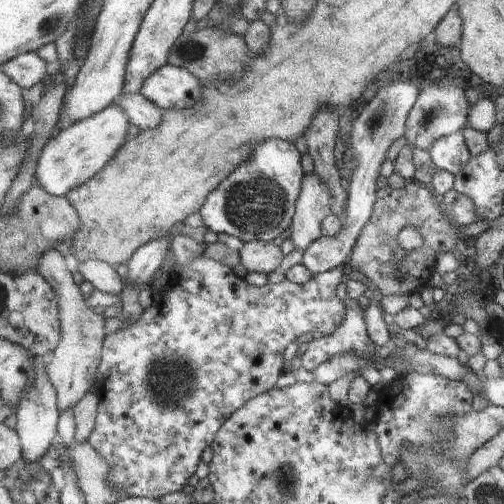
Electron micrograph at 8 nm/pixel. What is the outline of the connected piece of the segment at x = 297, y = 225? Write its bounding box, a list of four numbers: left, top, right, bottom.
[289,172,330,253]

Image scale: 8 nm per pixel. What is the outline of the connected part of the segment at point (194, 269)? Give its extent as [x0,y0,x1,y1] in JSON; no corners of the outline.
[89,244,344,499]

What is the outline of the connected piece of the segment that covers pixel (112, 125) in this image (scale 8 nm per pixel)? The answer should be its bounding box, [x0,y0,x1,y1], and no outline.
[38,102,132,196]

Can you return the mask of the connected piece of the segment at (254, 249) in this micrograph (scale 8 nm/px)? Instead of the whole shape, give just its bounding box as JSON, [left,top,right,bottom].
[241,241,284,273]

